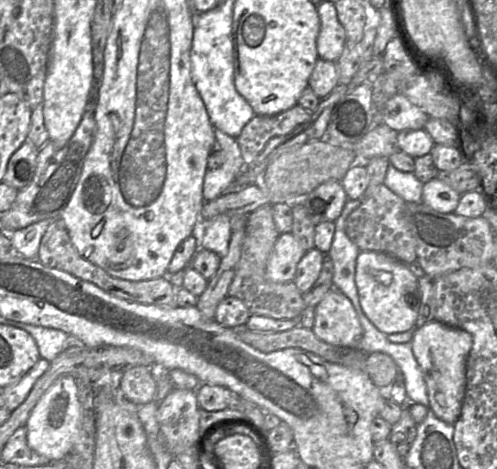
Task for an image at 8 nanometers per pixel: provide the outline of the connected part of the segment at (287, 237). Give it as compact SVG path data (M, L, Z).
M282 233L277 238L271 255L266 265L266 277L276 283L290 282L294 280L296 268L302 257L307 251L302 247L299 241L289 233Z

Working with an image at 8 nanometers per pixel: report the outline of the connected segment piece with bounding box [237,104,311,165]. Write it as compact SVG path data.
M299 104L275 116L255 115L237 138L244 163L254 162L271 139L290 134L297 126L307 122L310 115Z

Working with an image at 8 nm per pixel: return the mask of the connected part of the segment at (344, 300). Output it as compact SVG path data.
M335 287L315 306L312 330L328 344L350 348L357 348L363 336L363 328L352 302Z

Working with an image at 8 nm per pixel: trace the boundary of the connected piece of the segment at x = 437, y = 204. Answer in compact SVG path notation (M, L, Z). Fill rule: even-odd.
M444 176L423 184L422 202L437 212L454 213L460 198L461 194L449 185Z

